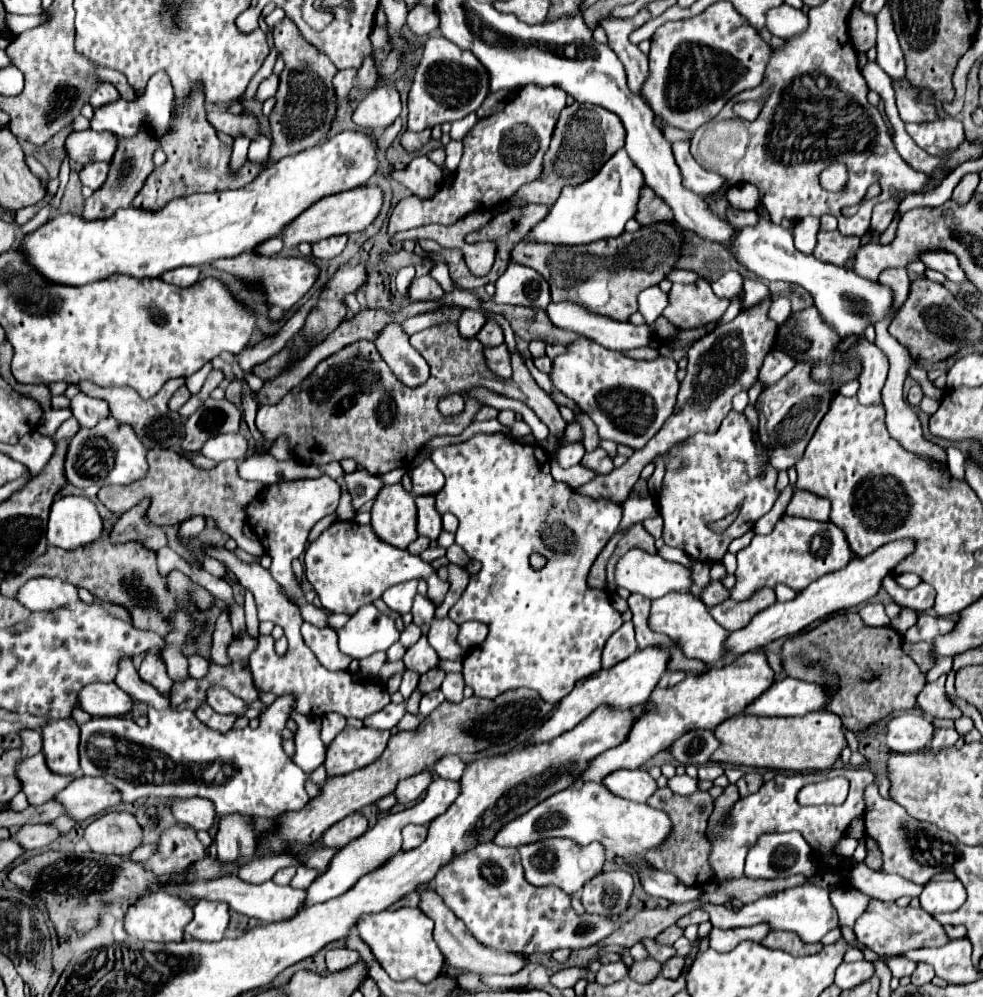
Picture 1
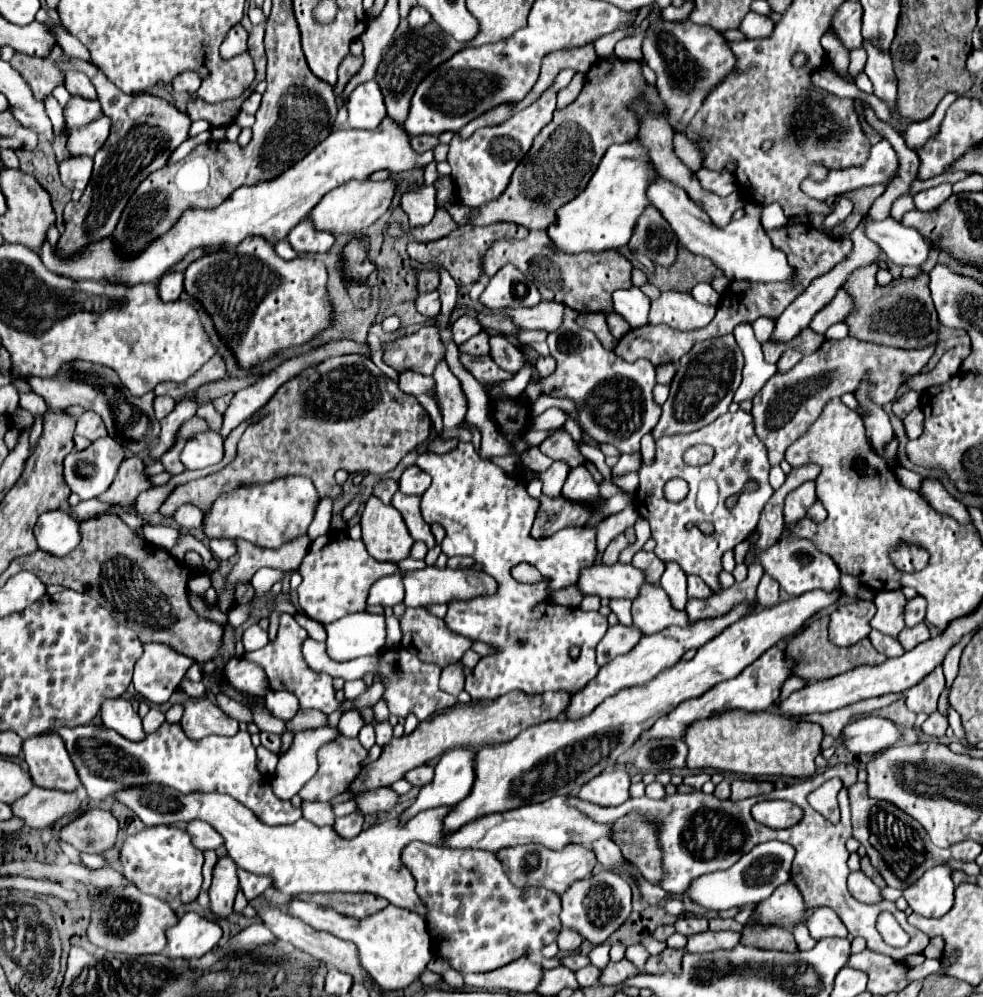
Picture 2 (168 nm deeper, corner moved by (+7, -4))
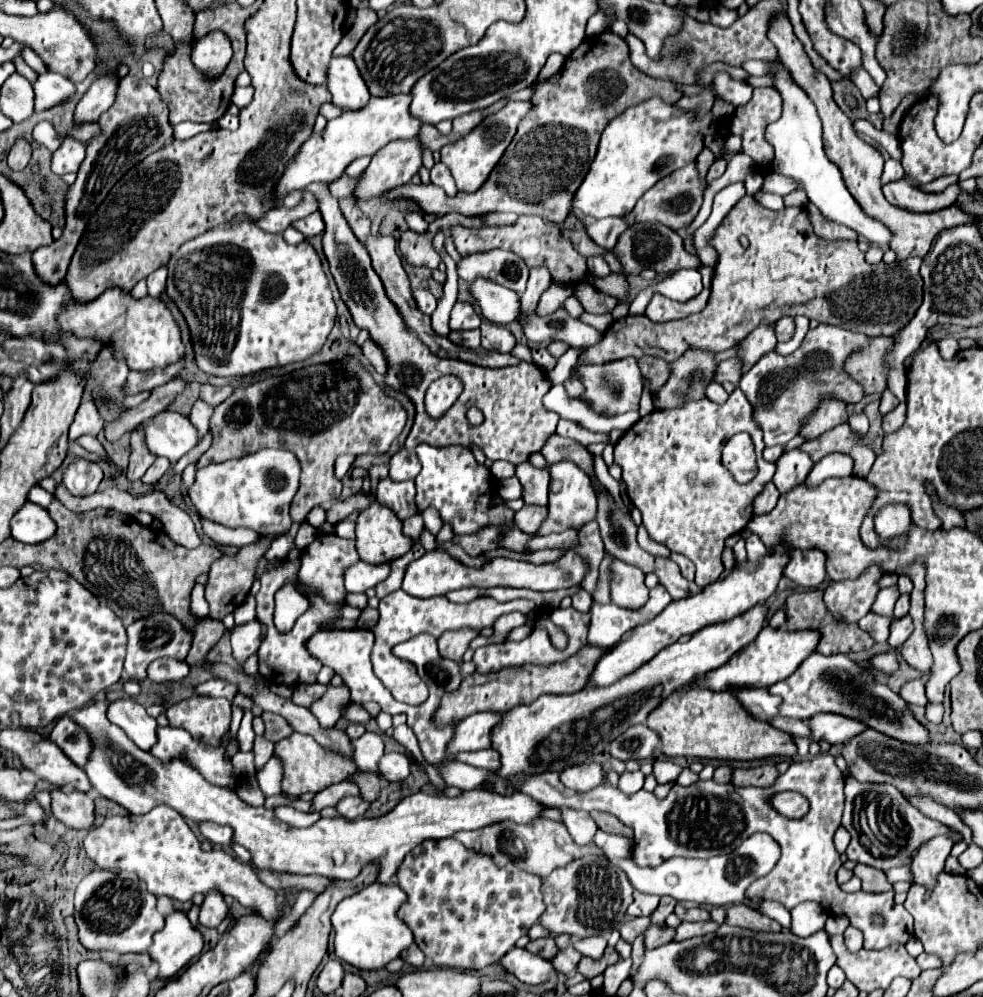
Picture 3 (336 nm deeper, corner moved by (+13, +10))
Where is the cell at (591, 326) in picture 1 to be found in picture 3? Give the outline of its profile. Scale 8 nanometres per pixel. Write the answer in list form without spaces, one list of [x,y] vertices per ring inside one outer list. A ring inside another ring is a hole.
[[[478,278],[470,284],[468,292],[480,306],[480,312],[486,320],[496,322],[496,324],[508,324],[514,322],[520,310],[520,298],[516,292],[510,292],[508,288],[502,288],[494,284],[492,280]]]

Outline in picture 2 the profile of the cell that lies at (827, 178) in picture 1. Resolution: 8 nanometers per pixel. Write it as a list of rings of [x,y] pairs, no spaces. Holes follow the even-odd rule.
[[[882,136],[882,140],[872,146],[866,164],[828,170],[824,182],[812,182],[812,178],[806,178],[800,184],[800,188],[812,198],[826,200],[830,196],[846,194],[856,188],[864,188],[872,184],[888,184],[898,174],[898,168],[900,168],[898,154],[894,146]]]

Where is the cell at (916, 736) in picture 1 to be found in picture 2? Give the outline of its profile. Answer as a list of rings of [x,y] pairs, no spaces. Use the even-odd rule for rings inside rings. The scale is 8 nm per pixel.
[[[866,716],[844,728],[844,744],[852,754],[880,754],[902,738],[900,728],[880,716]]]

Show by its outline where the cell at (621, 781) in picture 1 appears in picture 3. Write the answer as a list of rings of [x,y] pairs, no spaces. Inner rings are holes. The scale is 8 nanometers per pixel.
[[[576,764],[574,768],[566,768],[560,774],[560,780],[566,788],[576,792],[586,792],[602,782],[602,766],[600,764]]]

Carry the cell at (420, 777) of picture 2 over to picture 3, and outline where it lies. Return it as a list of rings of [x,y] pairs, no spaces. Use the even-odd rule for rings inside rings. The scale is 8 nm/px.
[[[390,752],[384,754],[378,762],[378,774],[388,782],[404,782],[410,774],[410,758],[406,754]]]

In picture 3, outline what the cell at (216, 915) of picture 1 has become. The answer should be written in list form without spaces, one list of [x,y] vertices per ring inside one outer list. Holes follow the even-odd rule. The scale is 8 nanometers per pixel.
[[[176,910],[166,918],[166,926],[152,936],[148,956],[160,966],[158,978],[168,980],[196,958],[202,952],[202,946],[202,934],[192,928],[184,912]]]

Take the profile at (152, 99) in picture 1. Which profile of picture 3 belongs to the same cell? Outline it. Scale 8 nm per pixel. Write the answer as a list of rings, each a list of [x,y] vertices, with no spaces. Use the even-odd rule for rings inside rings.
[[[56,72],[38,74],[38,78],[32,82],[32,88],[34,88],[34,110],[36,112],[56,106],[68,100],[76,92],[76,86],[68,78],[58,76]]]

